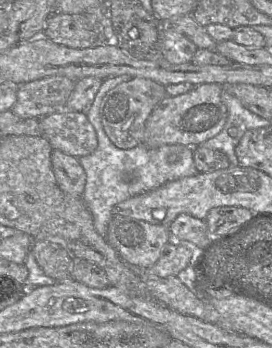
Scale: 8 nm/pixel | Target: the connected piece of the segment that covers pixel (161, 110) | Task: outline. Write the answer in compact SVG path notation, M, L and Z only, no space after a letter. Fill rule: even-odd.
M204 83L195 85L190 91L171 97L167 95L151 112L145 123L142 144L149 148L163 145L184 145L196 147L216 136L224 127L228 110L222 100L222 85Z

